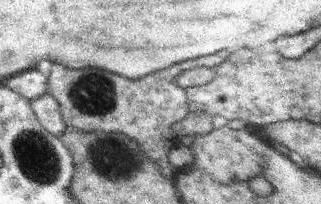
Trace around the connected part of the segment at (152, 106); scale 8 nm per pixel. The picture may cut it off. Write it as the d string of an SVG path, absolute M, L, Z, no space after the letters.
M217 52L207 58L189 60L175 64L167 70L155 72L141 80L127 80L117 74L99 70L99 68L85 68L85 70L69 70L65 66L51 66L49 74L49 92L59 102L62 119L67 126L77 130L89 131L89 128L99 128L105 132L115 130L115 134L123 134L133 139L135 143L145 148L147 155L155 162L159 162L162 175L173 178L173 166L169 164L169 150L177 146L172 124L183 120L190 112L186 92L174 81L177 74L183 70L197 68L197 66L217 66L227 60L229 52Z

